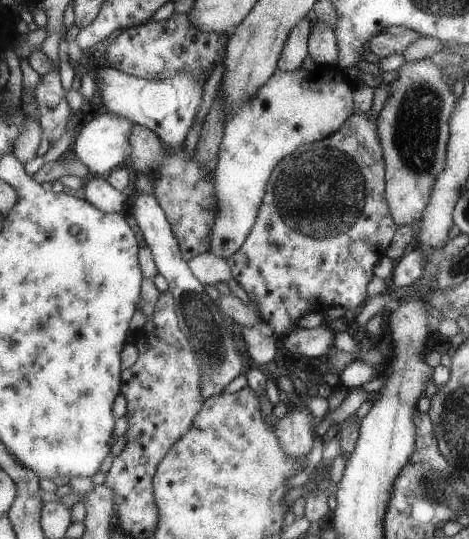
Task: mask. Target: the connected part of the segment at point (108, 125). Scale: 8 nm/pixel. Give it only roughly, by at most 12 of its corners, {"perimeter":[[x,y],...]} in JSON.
{"perimeter":[[107,112],[74,142],[92,174],[110,174],[131,154],[135,123]]}

